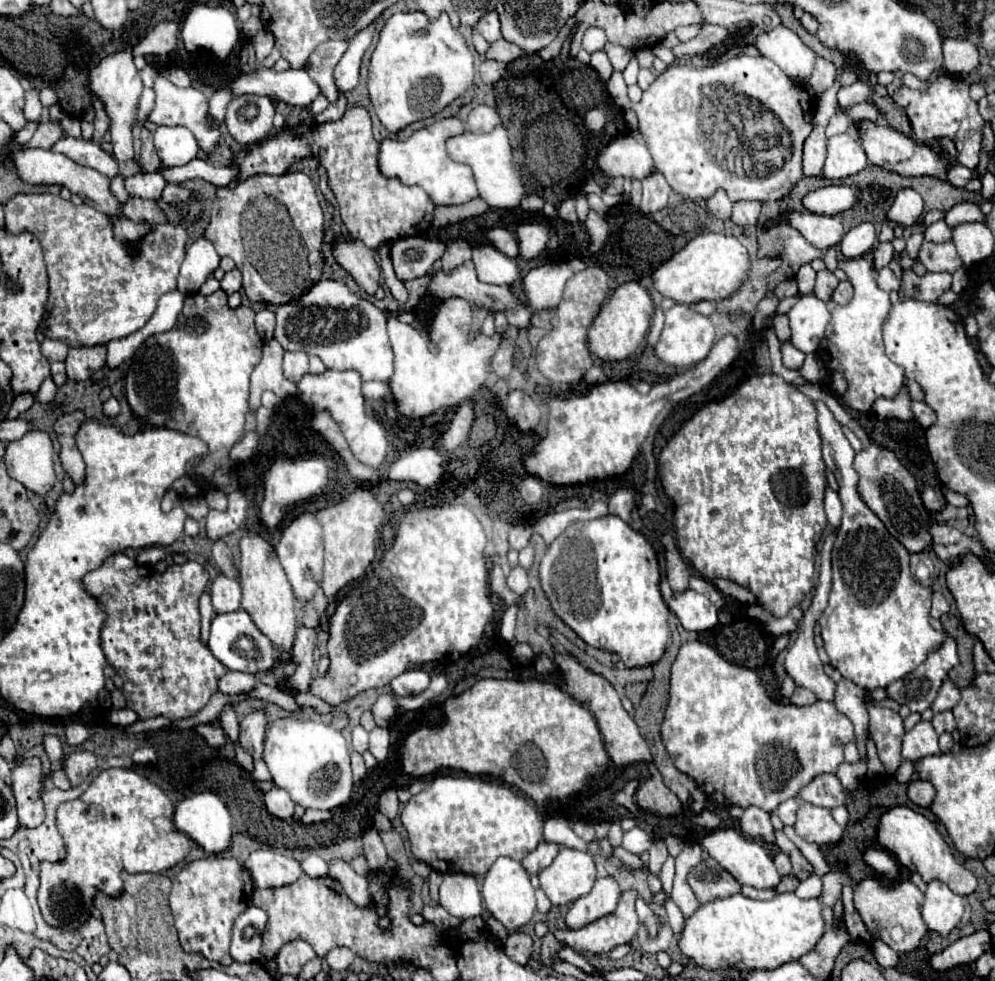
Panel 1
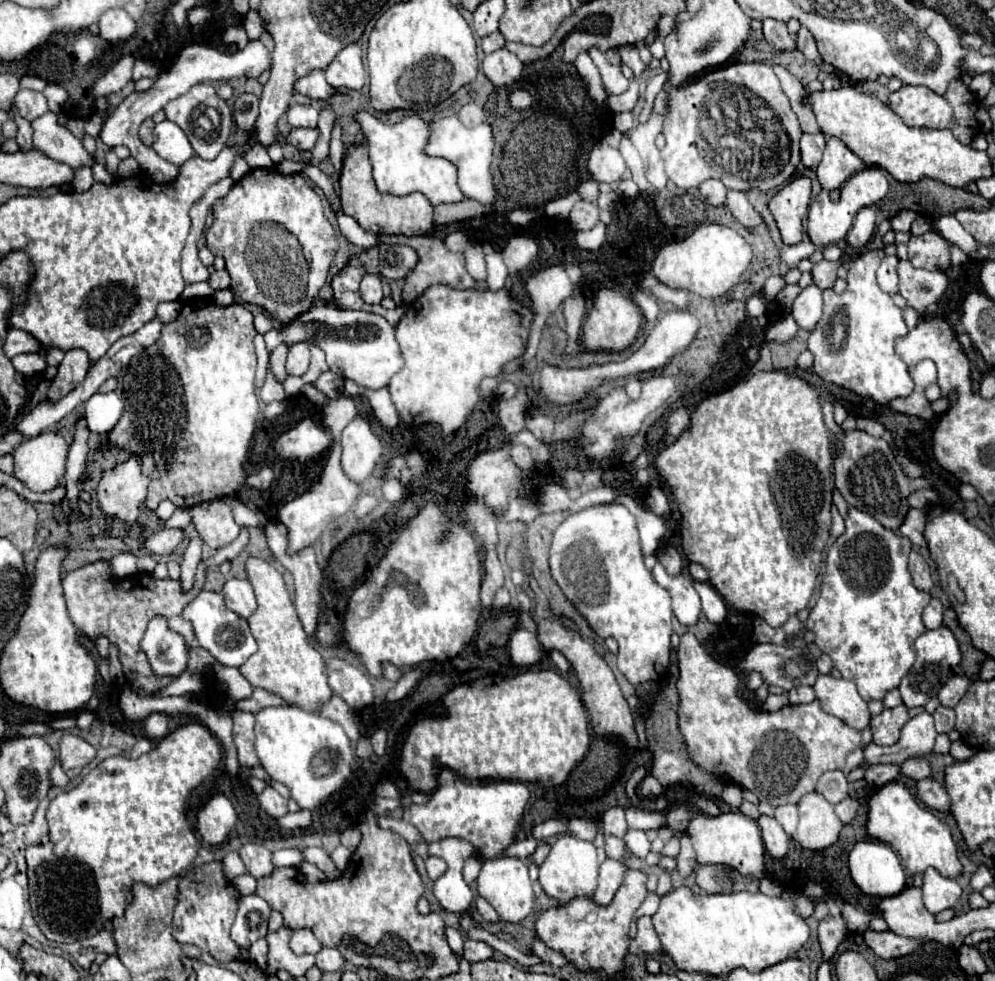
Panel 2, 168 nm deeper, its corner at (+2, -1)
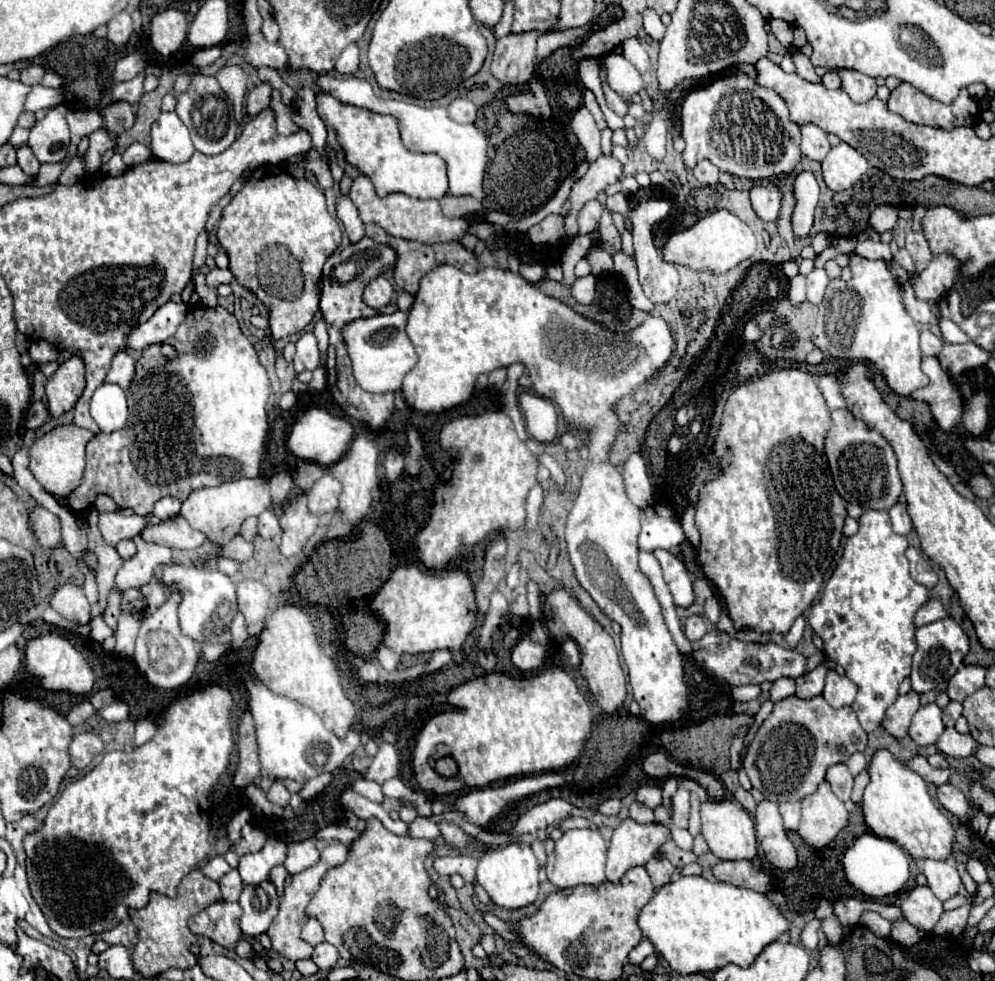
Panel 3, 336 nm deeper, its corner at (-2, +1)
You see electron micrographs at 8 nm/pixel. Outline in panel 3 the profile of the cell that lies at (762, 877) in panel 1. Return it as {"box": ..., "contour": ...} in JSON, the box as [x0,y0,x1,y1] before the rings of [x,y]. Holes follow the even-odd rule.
{"box":[701,801,757,859],"contour":[[[705,801],[701,805],[701,835],[717,859],[753,859],[757,855],[757,835],[751,815],[737,801]]]}

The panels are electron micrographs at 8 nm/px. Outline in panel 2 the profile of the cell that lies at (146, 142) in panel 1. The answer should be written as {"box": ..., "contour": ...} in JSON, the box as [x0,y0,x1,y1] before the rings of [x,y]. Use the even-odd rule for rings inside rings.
{"box":[139,119,155,145],"contour":[[[145,119],[139,127],[139,137],[145,145],[153,145],[153,127],[155,127],[153,119]]]}

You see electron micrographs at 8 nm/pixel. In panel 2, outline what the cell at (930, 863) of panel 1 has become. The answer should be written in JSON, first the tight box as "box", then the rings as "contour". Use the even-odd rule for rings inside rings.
{"box":[867,781,961,877],"contour":[[[889,781],[869,797],[867,813],[867,833],[873,839],[889,843],[901,859],[901,865],[915,873],[923,873],[927,867],[935,867],[945,877],[957,877],[961,873],[961,863],[957,857],[957,845],[951,837],[949,825],[933,815],[929,809],[923,809],[907,785],[899,781]]]}

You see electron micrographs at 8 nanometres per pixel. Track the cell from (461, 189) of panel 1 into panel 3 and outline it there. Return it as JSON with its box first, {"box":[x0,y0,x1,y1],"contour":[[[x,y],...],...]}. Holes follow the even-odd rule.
{"box":[317,93,449,199],"contour":[[[327,93],[317,95],[317,111],[325,125],[335,129],[337,141],[345,149],[347,161],[373,181],[379,197],[395,191],[417,199],[441,199],[447,195],[449,181],[445,161],[439,155],[421,155],[409,151],[401,141],[395,117],[379,115],[355,105],[345,105]]]}

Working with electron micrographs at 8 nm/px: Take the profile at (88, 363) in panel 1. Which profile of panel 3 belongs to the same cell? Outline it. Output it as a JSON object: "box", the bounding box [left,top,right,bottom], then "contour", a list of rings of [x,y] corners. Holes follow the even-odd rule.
{"box":[45,355,85,419],"contour":[[[73,355],[65,363],[59,365],[59,369],[49,377],[45,385],[47,393],[47,409],[53,419],[67,413],[77,399],[81,397],[85,389],[85,363]]]}

